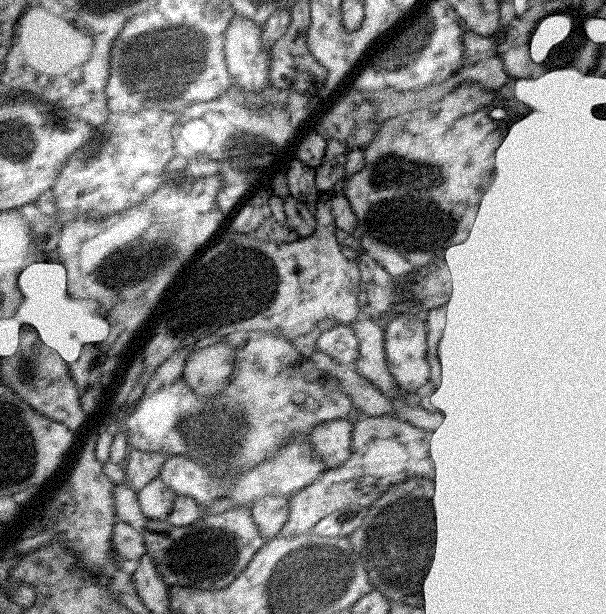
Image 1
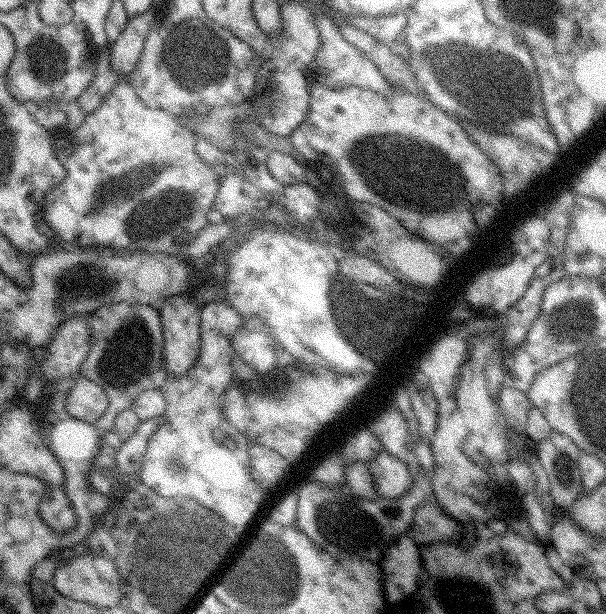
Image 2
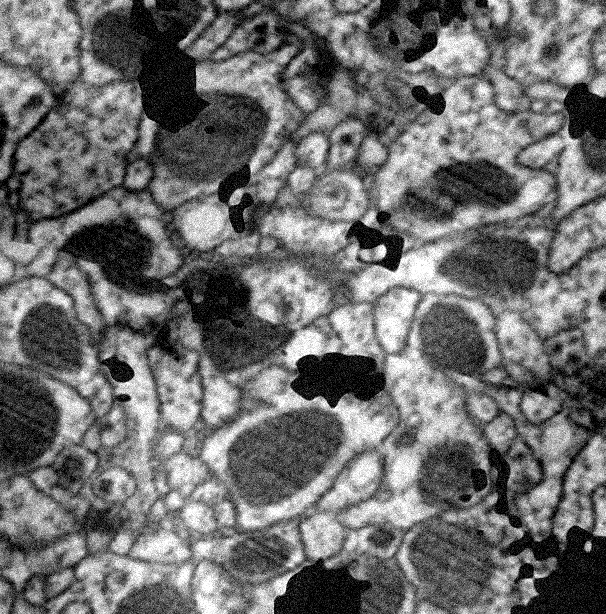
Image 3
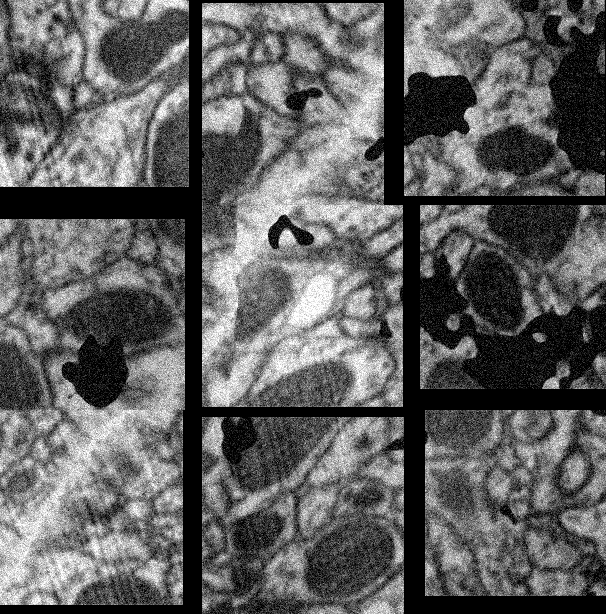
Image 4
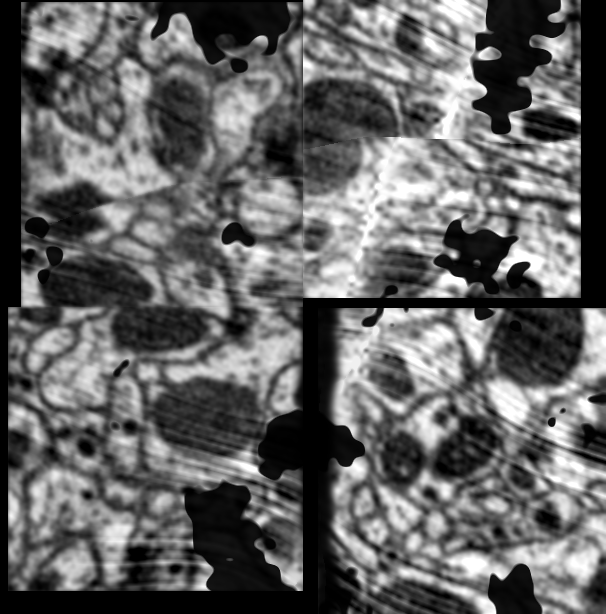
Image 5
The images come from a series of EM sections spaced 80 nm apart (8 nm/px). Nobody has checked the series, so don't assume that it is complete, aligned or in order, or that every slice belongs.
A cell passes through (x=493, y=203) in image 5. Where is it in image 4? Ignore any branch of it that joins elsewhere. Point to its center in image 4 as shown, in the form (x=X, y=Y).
(x=29, y=315)

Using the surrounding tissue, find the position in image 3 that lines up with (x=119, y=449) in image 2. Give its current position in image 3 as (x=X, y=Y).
(x=509, y=451)

